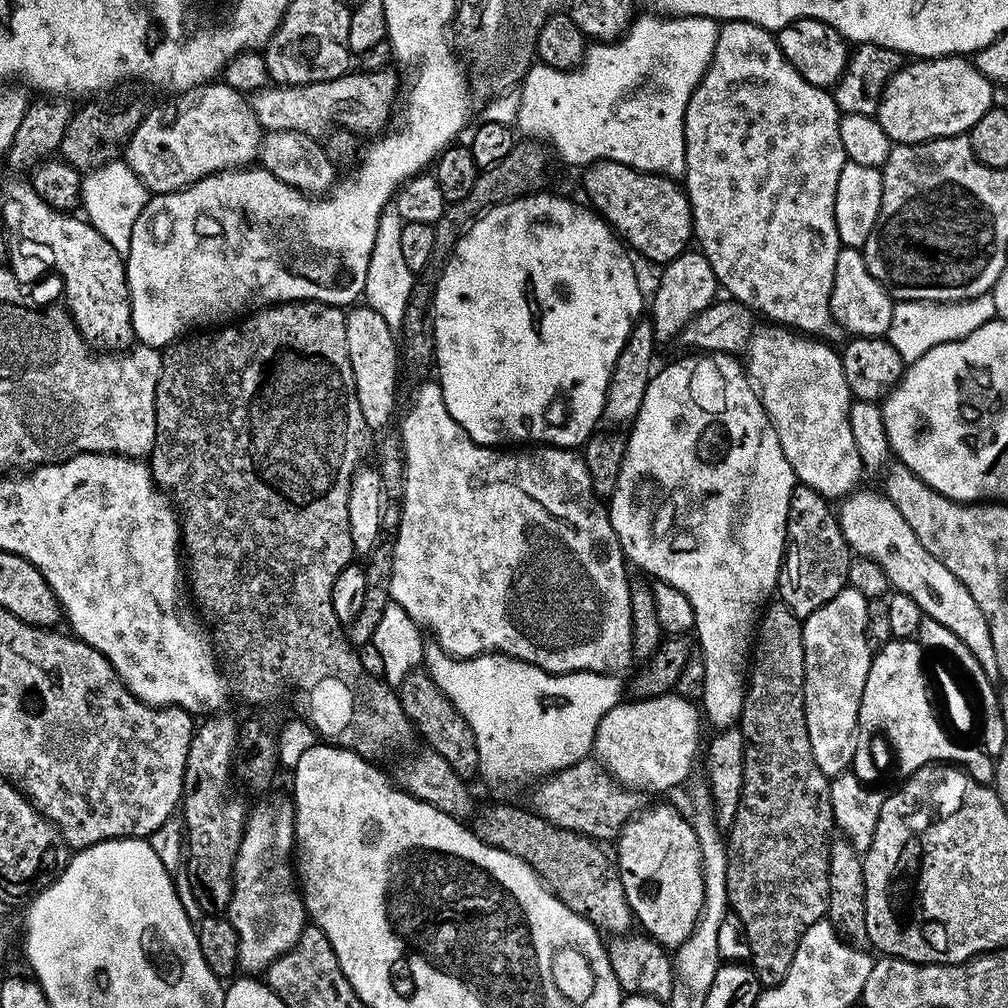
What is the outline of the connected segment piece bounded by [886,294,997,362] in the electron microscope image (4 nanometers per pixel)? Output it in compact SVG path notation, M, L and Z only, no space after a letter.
M991 294L963 300L957 304L930 304L919 300L901 300L893 303L890 330L886 339L894 350L905 360L911 362L922 358L926 350L934 350L934 346L954 342L974 334L978 326L989 324L997 319L994 310L994 298Z

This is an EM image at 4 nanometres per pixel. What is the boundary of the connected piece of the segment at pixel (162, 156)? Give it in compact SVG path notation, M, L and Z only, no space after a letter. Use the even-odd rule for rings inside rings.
M223 82L204 85L195 96L196 100L190 101L168 125L164 125L155 114L147 115L123 149L123 159L132 167L134 174L143 182L149 193L179 192L204 176L224 172L227 168L243 168L257 159L262 129L245 97Z

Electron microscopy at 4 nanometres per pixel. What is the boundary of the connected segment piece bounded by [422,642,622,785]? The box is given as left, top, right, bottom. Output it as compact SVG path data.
M432 642L424 649L422 664L426 675L439 686L442 694L446 694L446 698L450 698L466 727L474 730L478 772L492 784L531 785L537 778L547 778L554 772L574 766L579 760L589 759L598 722L602 722L609 709L622 700L619 675L607 672L557 674L516 660L512 656L505 656L502 652L457 658L449 656L440 649L439 644Z

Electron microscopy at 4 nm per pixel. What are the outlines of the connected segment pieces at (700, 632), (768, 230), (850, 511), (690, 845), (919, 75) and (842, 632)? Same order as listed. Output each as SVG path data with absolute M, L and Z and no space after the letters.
M688 354L685 360L676 360L673 364L666 365L661 372L659 369L646 386L646 398L642 398L642 406L630 425L632 433L627 433L626 436L622 471L618 474L618 486L610 497L607 509L627 563L633 569L636 567L636 570L647 574L653 581L669 584L674 586L674 590L682 590L682 594L686 594L692 608L694 632L696 628L696 636L700 639L698 652L706 666L702 712L707 721L709 718L712 722L713 729L725 730L733 727L742 714L746 673L750 668L750 649L754 644L754 633L760 614L773 599L780 582L780 565L784 562L784 545L788 542L786 522L790 510L790 494L796 489L798 481L790 462L786 460L786 454L782 452L782 442L766 414L760 394L753 381L748 379L745 365L741 361L739 364L737 357L732 354L700 354L697 355L697 360L692 356L695 355Z
M729 20L720 27L712 61L686 106L684 119L686 166L682 187L687 192L692 207L695 243L710 262L717 285L723 291L725 288L728 291L725 293L731 299L751 308L757 317L765 316L768 319L765 321L773 325L783 326L812 338L823 338L828 342L835 341L835 336L841 335L842 332L830 310L830 290L834 290L834 262L838 262L842 247L838 238L838 226L834 222L834 194L838 194L838 178L842 174L842 166L846 163L840 133L841 115L840 109L836 107L835 95L829 89L806 82L806 78L802 78L802 74L798 74L798 70L790 66L790 62L782 54L779 39L769 29L752 24L748 20Z
M854 491L838 504L840 529L853 553L878 562L878 566L886 570L886 578L895 591L914 598L927 619L942 622L950 634L958 634L978 662L993 665L997 655L994 654L994 638L990 638L990 622L986 622L982 606L974 602L974 594L970 594L970 590L966 590L966 586L962 586L922 542L918 542L918 534L910 530L910 522L902 518L898 506L894 506L883 491L864 491Z
M656 804L635 813L628 825L621 830L614 847L614 863L620 870L622 890L626 890L626 902L630 906L635 923L665 950L675 950L690 938L694 926L700 920L704 905L704 878L702 854L698 838L692 829L691 819L668 804Z
M963 55L916 58L905 63L900 71L890 78L875 118L882 130L886 130L893 145L923 144L926 140L937 140L943 136L963 136L971 132L978 118L982 118L982 114L986 114L994 106L992 91L992 81L987 80L976 69L975 63Z
M845 587L826 606L814 610L814 614L803 617L804 653L806 654L806 678L804 679L804 709L806 710L806 730L810 734L810 746L814 751L818 768L829 778L840 776L847 771L857 753L856 734L860 731L860 707L862 690L866 690L866 674L874 651L867 645L867 604L868 599L858 590Z

